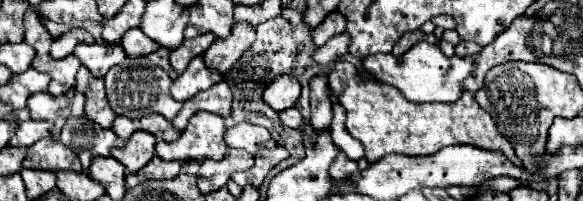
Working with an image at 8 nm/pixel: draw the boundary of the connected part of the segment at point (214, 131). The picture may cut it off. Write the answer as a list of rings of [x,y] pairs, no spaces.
[[[196,113],[188,121],[186,131],[180,135],[180,139],[172,143],[158,141],[156,143],[156,155],[164,161],[204,161],[214,159],[220,161],[228,147],[224,143],[226,125],[224,119],[212,113]]]

